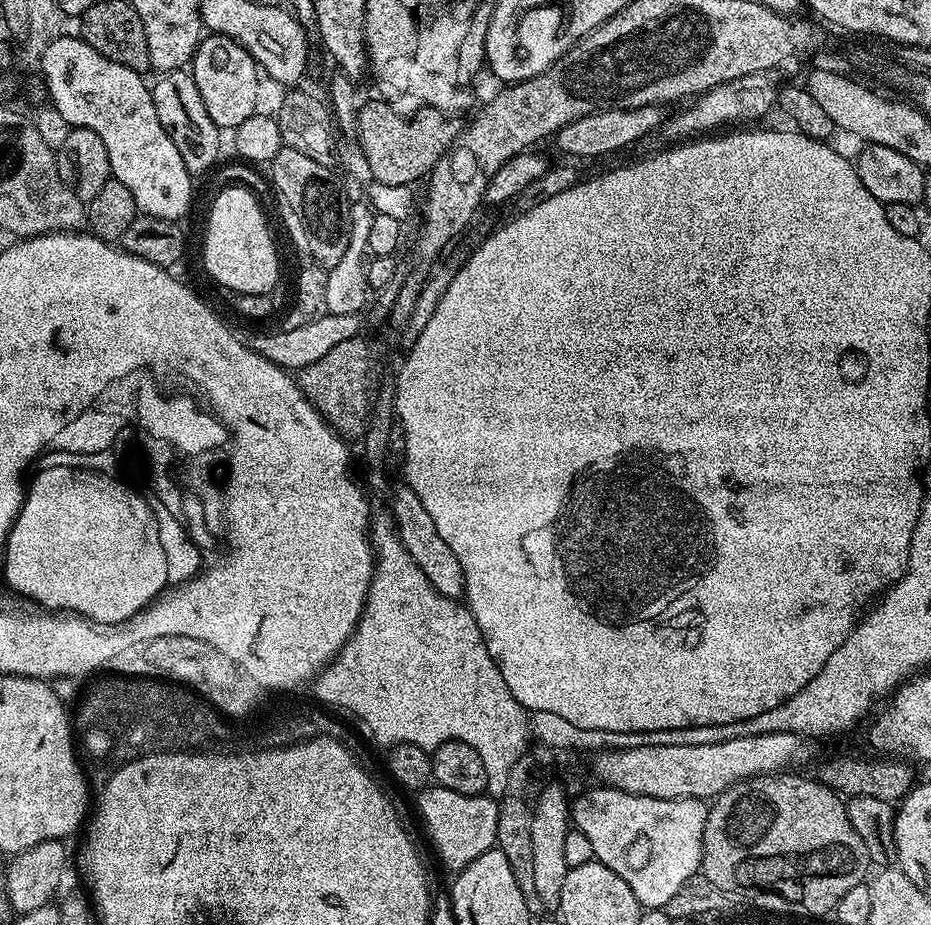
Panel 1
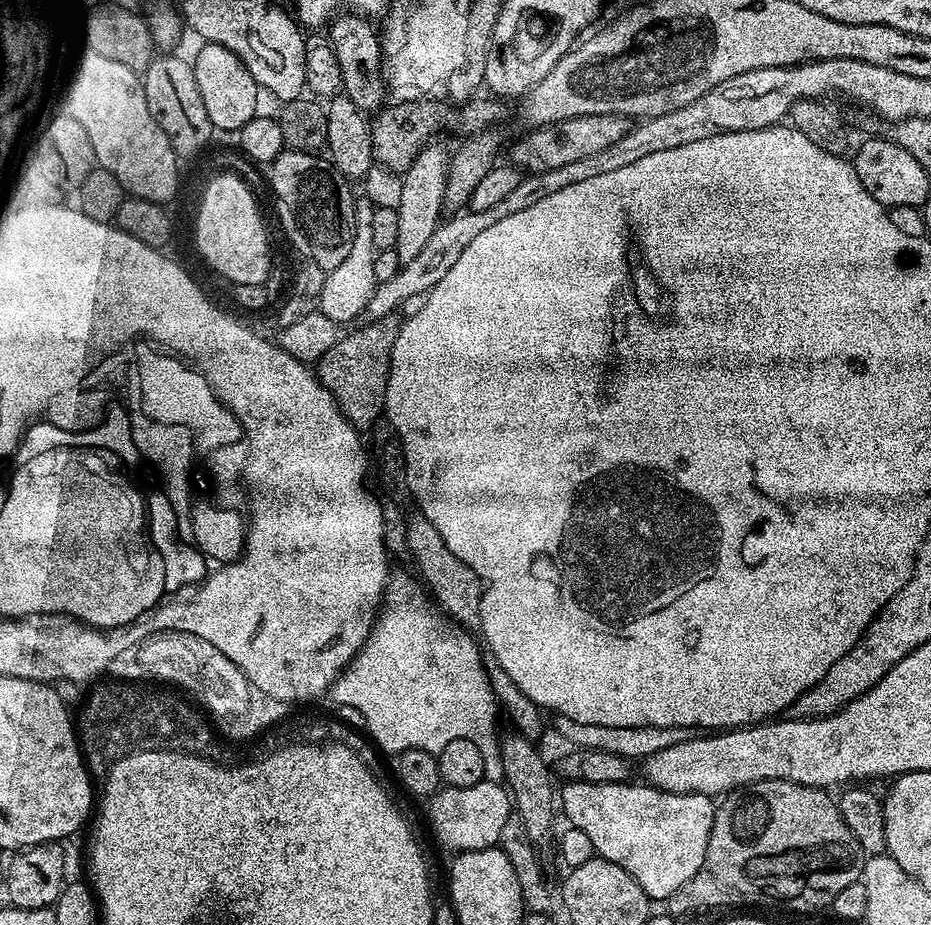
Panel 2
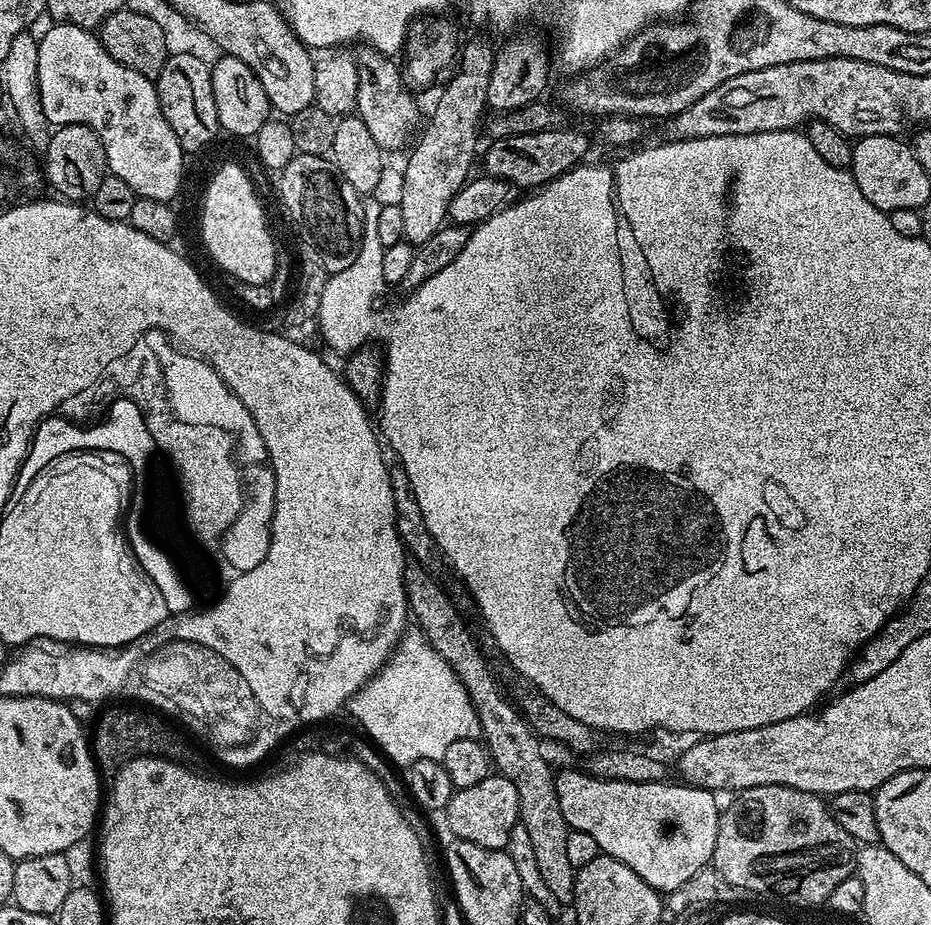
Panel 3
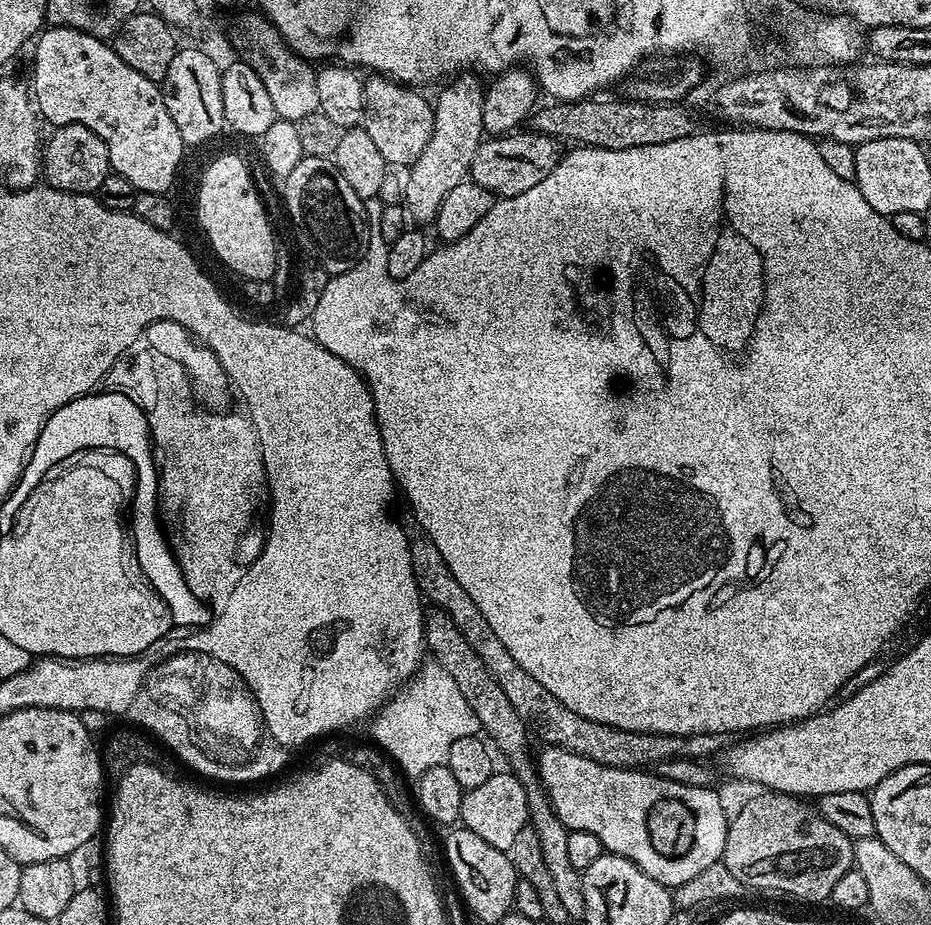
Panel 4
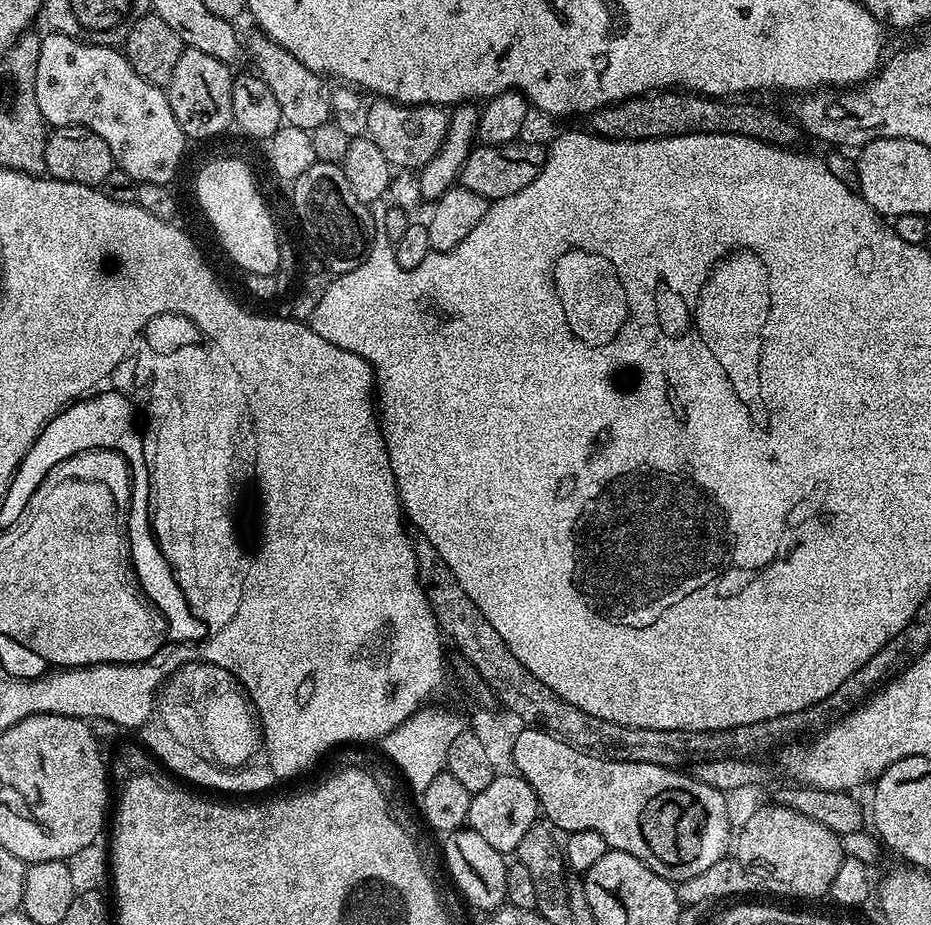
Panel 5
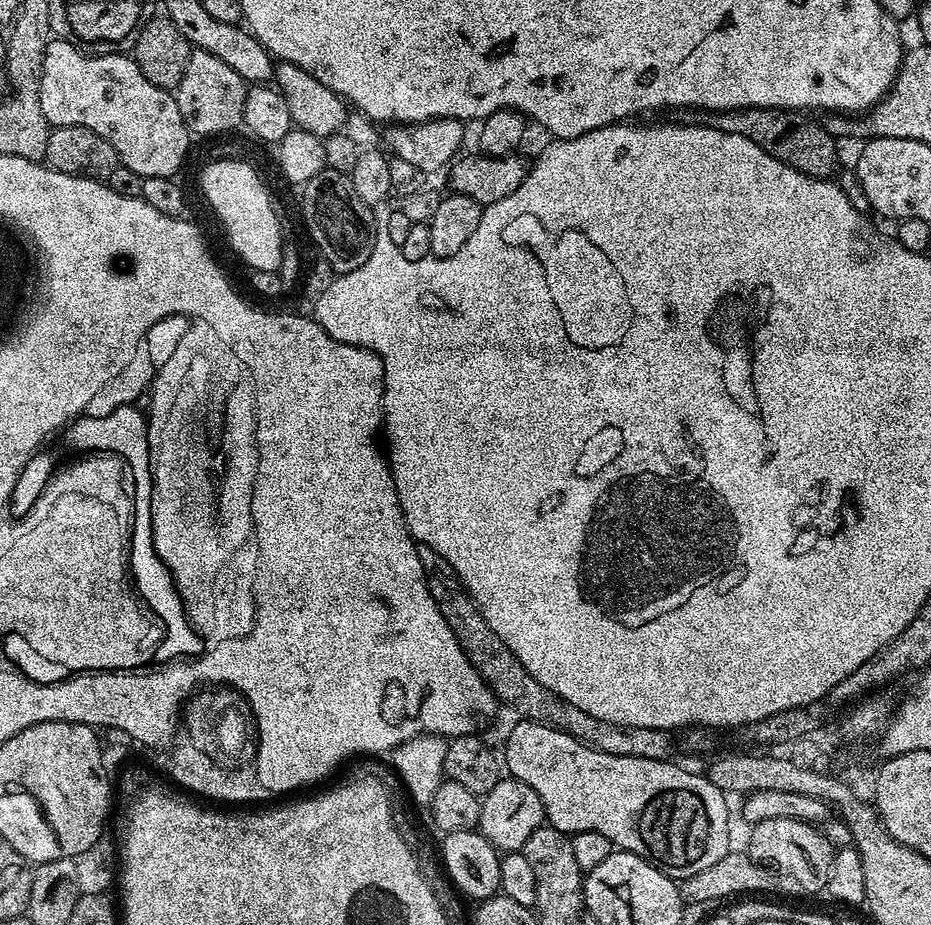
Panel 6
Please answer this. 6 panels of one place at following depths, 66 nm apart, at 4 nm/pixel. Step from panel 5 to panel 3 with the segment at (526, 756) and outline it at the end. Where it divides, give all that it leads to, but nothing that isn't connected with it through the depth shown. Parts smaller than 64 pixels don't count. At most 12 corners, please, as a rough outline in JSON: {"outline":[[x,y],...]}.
{"outline":[[556,776],[569,829],[661,894],[711,865],[717,793]]}

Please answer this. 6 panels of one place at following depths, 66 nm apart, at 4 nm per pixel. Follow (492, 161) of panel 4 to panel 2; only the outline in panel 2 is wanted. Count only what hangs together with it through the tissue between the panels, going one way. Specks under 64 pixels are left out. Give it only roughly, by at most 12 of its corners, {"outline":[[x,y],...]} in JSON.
{"outline":[[598,114],[531,129],[511,163],[545,172],[625,137],[629,117]]}

